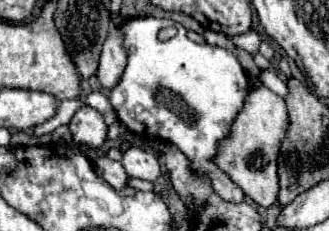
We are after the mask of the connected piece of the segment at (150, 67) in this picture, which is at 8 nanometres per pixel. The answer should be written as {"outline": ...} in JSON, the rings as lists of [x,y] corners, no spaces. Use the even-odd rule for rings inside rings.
{"outline":[[[136,17],[122,23],[120,29],[128,65],[120,83],[110,93],[118,119],[134,133],[146,133],[148,137],[174,143],[188,157],[192,171],[206,175],[224,201],[244,201],[244,191],[212,161],[218,141],[230,133],[230,123],[250,91],[248,77],[238,59],[224,47],[190,41],[186,29],[176,21]],[[170,25],[178,29],[178,35],[170,41],[160,41],[156,37],[158,31]]]}

